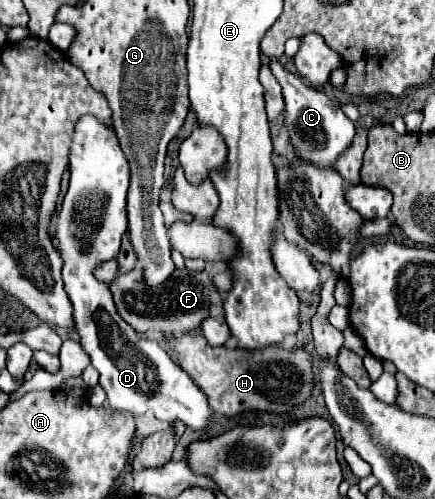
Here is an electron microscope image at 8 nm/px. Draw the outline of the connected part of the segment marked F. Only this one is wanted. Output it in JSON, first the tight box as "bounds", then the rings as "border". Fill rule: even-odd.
{"bounds":[110,267,224,337],"border":[[[136,267],[130,273],[118,275],[110,291],[114,295],[114,303],[118,309],[118,315],[132,325],[138,333],[168,333],[174,337],[180,337],[192,329],[196,329],[208,315],[210,307],[222,307],[224,295],[214,287],[212,277],[206,271],[188,271],[188,269],[174,269],[174,273],[168,277],[168,297],[164,295],[164,285],[150,287],[144,281],[142,269]]]}

